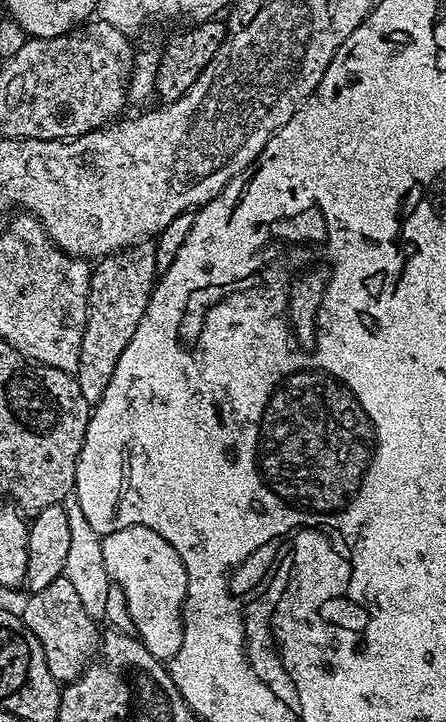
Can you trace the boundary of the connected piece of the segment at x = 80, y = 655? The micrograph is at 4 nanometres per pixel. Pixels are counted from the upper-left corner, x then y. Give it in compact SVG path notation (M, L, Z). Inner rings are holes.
M65 576L54 578L46 590L38 590L27 598L29 600L22 611L24 625L34 634L34 638L38 638L42 654L46 654L46 666L50 666L50 674L54 674L61 685L72 683L97 655L102 639L101 629L96 629L99 628L97 621L86 614L74 586L70 586Z

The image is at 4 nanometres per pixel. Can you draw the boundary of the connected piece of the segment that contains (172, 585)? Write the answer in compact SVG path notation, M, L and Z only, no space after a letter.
M146 526L123 527L101 537L100 544L108 577L124 592L137 637L157 660L170 662L185 637L184 602L189 579L181 556L170 542Z

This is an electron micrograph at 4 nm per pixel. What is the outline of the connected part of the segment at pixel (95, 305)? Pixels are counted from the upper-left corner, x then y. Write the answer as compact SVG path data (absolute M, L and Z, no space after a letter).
M140 240L129 248L111 252L99 261L100 265L92 268L90 290L88 291L88 317L82 334L82 354L78 362L78 370L74 373L78 382L78 390L82 390L82 398L86 398L89 406L95 406L106 394L106 386L110 386L110 378L114 378L114 366L118 366L118 358L122 358L122 350L130 346L130 338L134 338L134 330L138 330L138 322L142 322L142 314L146 314L146 306L156 287L158 273L156 270L156 245L152 240Z

